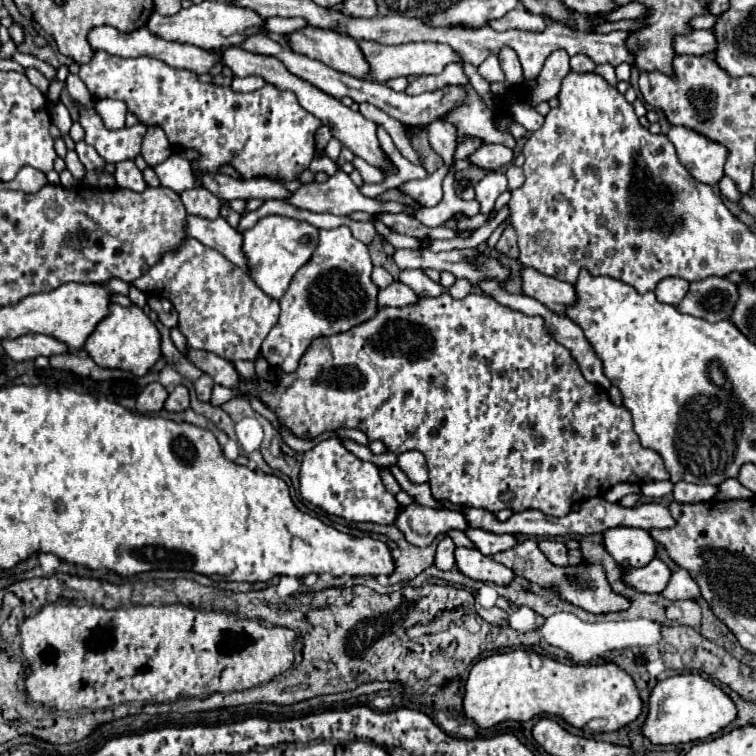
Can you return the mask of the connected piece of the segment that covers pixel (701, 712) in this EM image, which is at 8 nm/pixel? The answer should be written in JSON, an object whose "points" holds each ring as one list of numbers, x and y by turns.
{"points":[[676,674,658,682,650,692,648,716,640,728,640,734,646,736,652,744,680,744,696,742,708,736,714,736,724,726,736,718,734,702,710,680,700,674]]}

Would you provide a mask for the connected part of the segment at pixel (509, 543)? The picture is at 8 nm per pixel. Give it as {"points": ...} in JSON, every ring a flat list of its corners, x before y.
{"points":[[470,528,466,530,468,538,472,538,472,542,476,542,476,548,484,554,484,556,494,556,496,552,504,552,504,550,510,550,518,544,516,536,514,534,492,534,492,532,486,532,486,530,480,530,480,528]]}

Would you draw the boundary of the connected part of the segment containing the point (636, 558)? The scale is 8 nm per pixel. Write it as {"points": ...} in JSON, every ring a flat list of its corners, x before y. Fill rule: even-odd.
{"points":[[618,526,604,532,604,546,626,570,646,566,656,556,656,542,644,528]]}

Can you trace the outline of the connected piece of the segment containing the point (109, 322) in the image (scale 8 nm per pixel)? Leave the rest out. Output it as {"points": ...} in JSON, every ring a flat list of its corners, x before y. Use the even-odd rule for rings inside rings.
{"points":[[120,304,110,306,110,314,96,326,92,336,84,344,84,350,98,366,126,370,126,372,132,372,134,376,144,376,162,358,160,332,156,324,148,318,148,314,144,314,142,308,120,306]]}

